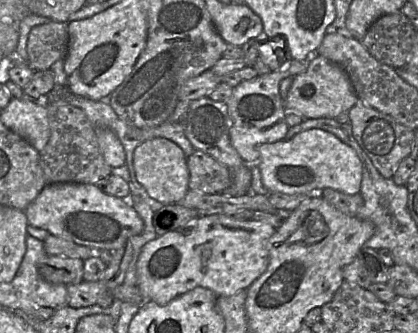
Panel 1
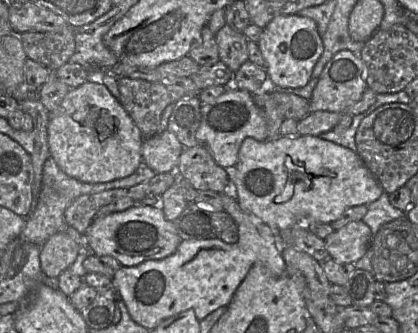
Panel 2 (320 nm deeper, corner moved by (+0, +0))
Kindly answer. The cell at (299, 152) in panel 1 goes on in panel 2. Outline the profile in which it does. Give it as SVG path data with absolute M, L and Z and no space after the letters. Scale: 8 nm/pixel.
M313 135L279 136L266 141L245 138L238 154L238 163L231 170L231 183L243 210L257 216L271 229L279 230L293 226L305 226L308 229L314 221L332 223L348 208L368 205L384 192L357 153Z

